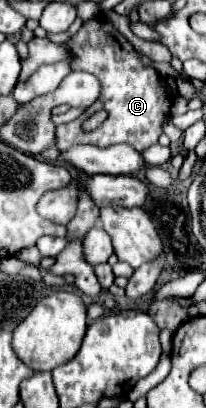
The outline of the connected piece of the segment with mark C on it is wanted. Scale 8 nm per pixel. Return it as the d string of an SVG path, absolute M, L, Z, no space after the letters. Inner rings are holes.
M99 16L87 20L81 30L63 44L55 44L49 38L33 38L29 42L29 56L21 60L21 80L27 80L37 68L45 64L57 64L61 60L69 60L71 72L91 72L95 74L101 84L101 100L86 109L79 120L73 120L63 126L57 126L57 148L65 150L73 144L97 144L97 146L111 146L111 144L129 144L137 152L147 150L153 146L161 134L161 124L169 118L169 108L173 104L167 88L163 86L161 76L155 68L143 64L141 54L131 46L131 42L117 32L117 28ZM97 110L105 110L109 116L103 126L91 134L81 130L81 124L95 114Z

